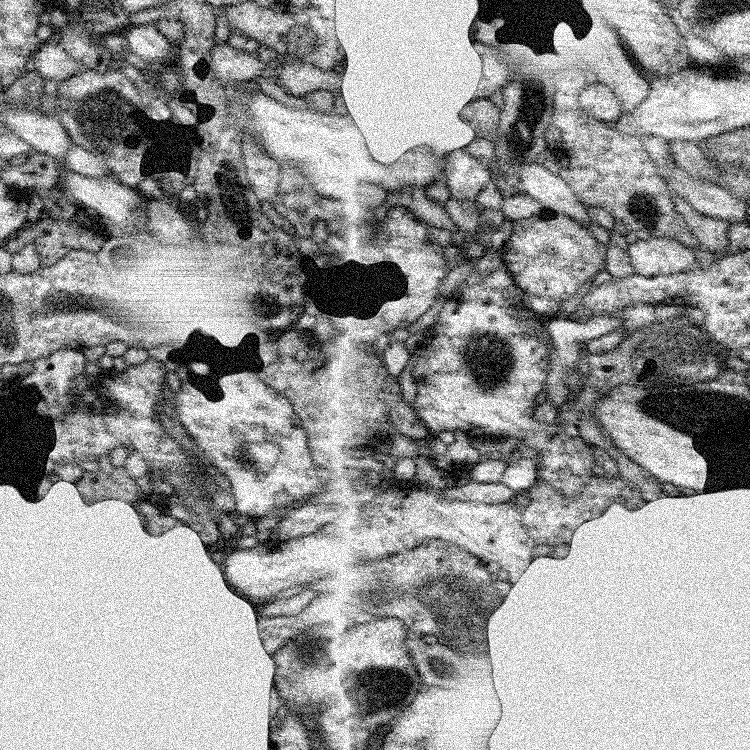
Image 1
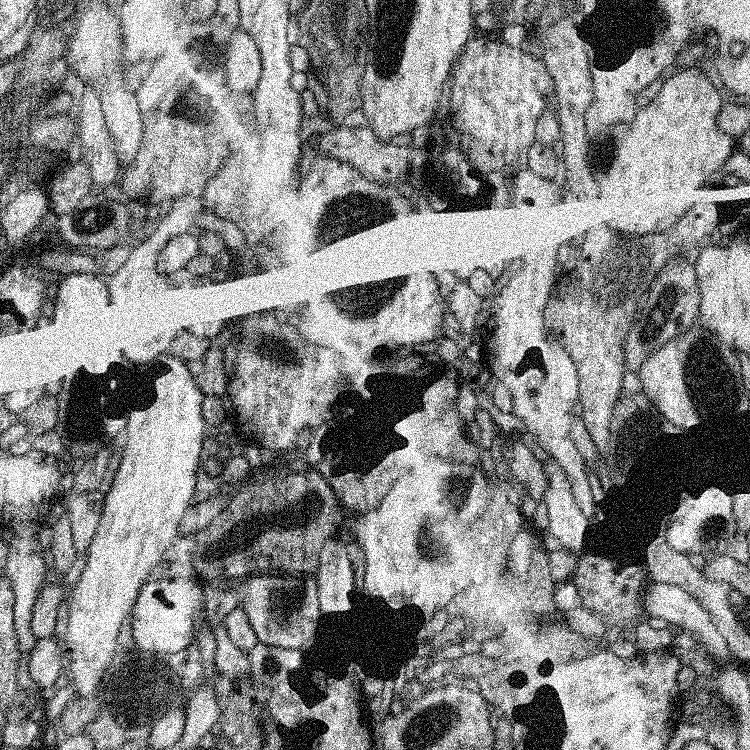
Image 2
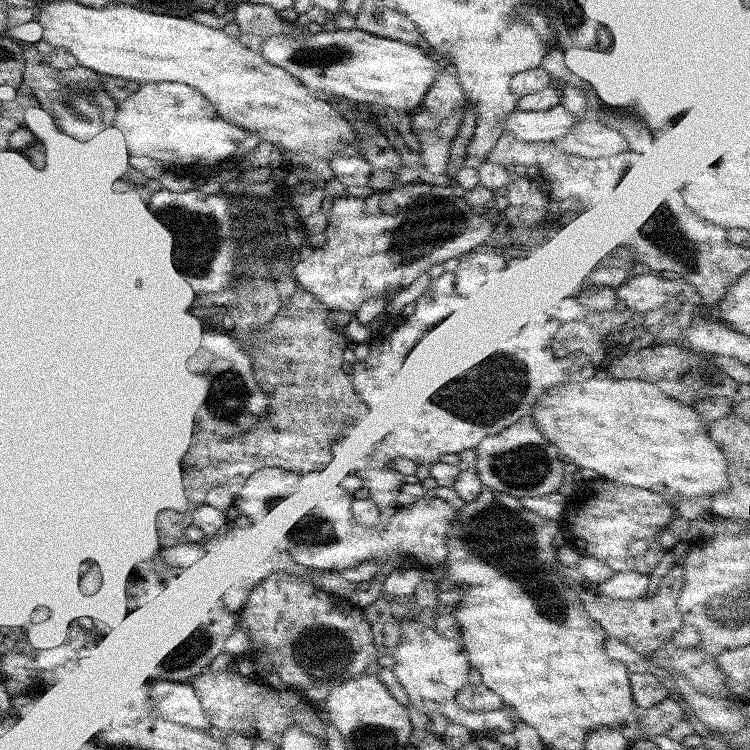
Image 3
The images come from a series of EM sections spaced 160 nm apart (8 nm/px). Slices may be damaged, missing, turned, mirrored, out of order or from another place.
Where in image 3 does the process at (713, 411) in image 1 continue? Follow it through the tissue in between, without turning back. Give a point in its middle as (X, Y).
(625, 430)

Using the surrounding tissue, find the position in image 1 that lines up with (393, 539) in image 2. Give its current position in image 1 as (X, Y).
(231, 387)

